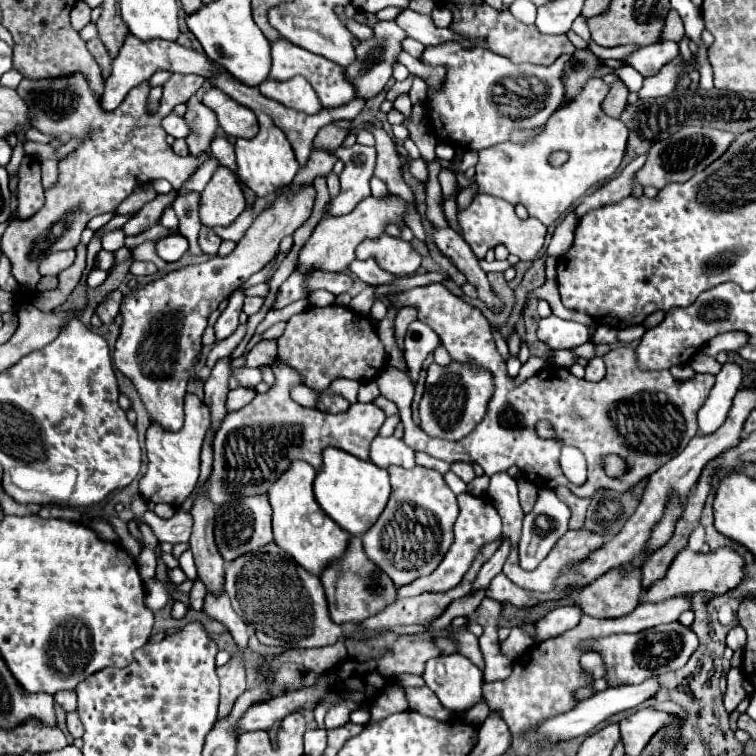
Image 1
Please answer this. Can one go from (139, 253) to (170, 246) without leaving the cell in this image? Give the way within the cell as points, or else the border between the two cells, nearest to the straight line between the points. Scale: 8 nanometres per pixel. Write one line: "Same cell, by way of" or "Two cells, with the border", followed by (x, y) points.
Two cells, with the border (156, 243), (155, 249), (157, 251), (157, 255), (159, 255), (159, 257), (161, 257), (161, 259), (163, 259), (163, 261), (166, 261), (168, 264)

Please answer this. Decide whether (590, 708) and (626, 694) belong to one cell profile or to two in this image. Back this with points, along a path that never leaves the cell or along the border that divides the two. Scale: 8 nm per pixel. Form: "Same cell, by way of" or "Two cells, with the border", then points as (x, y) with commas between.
Same cell, by way of (608, 704)

